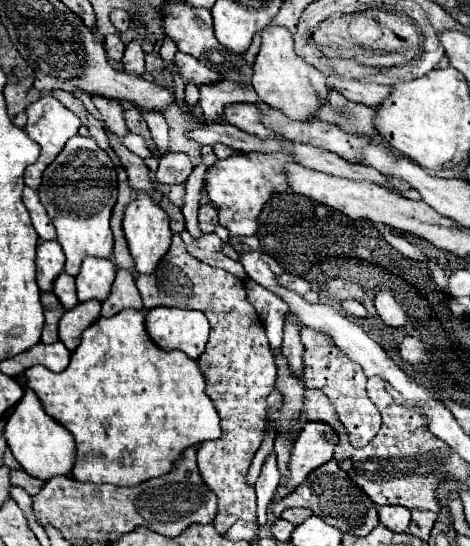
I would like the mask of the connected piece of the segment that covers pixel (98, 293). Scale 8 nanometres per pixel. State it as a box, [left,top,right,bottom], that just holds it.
[76,258,116,302]

